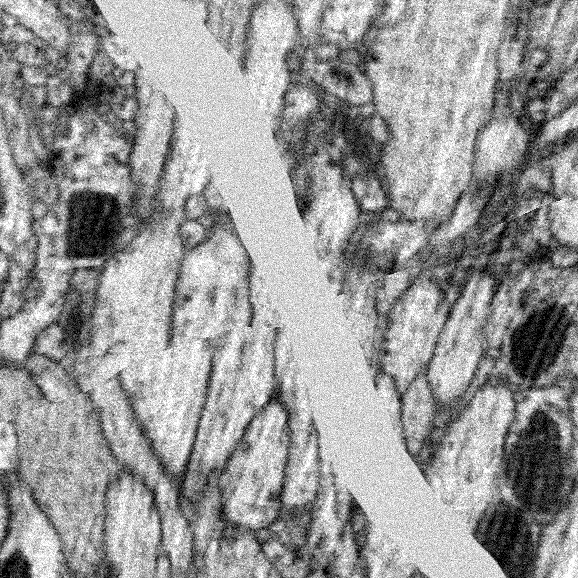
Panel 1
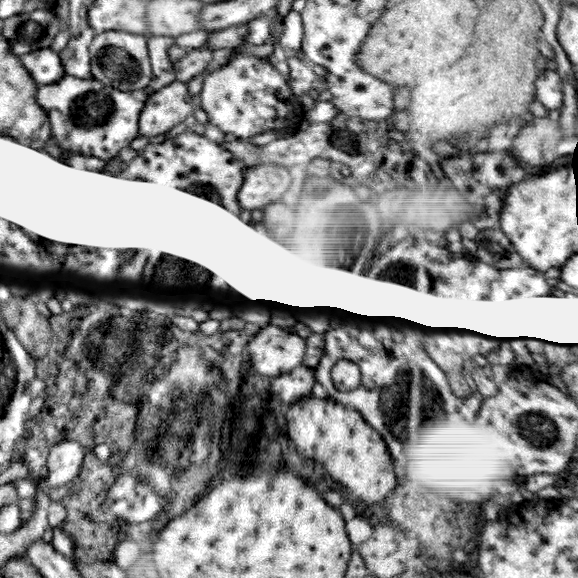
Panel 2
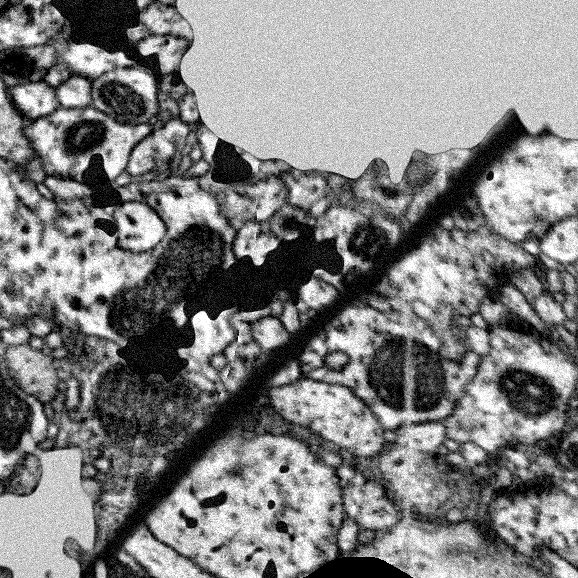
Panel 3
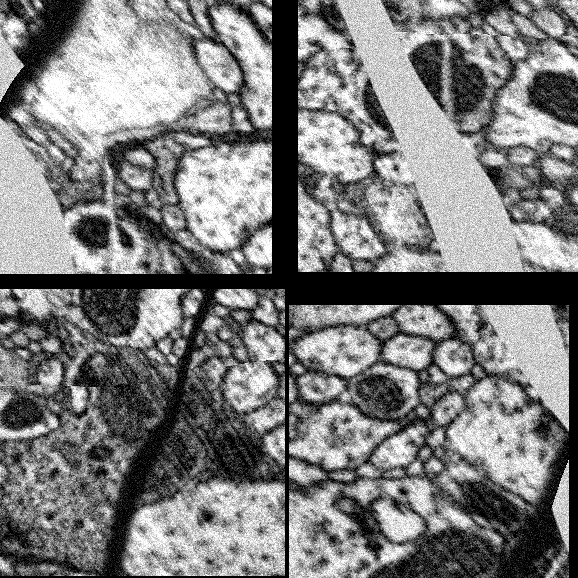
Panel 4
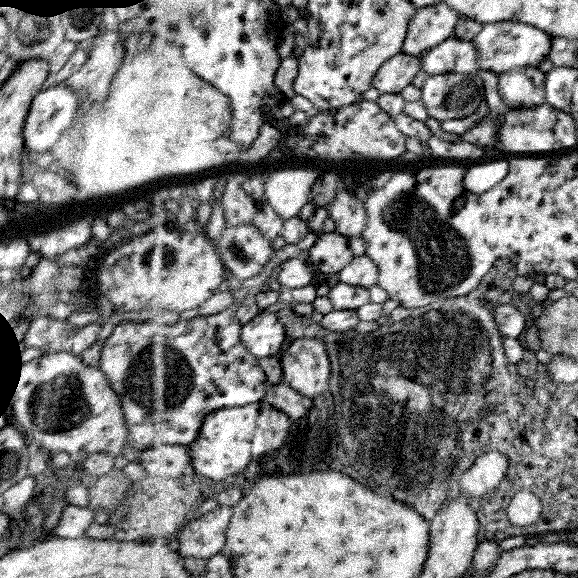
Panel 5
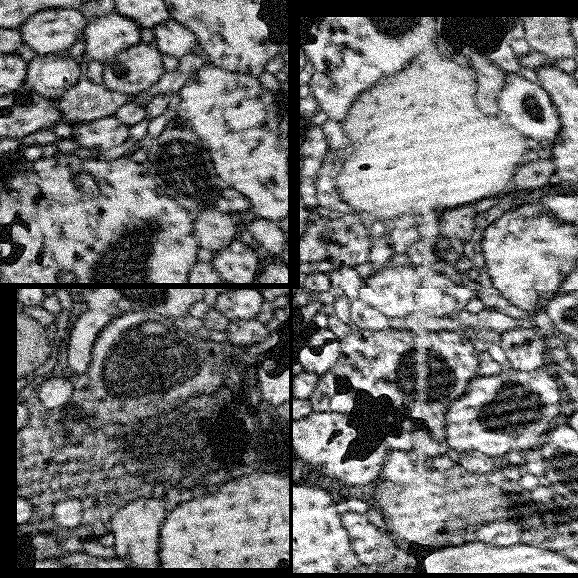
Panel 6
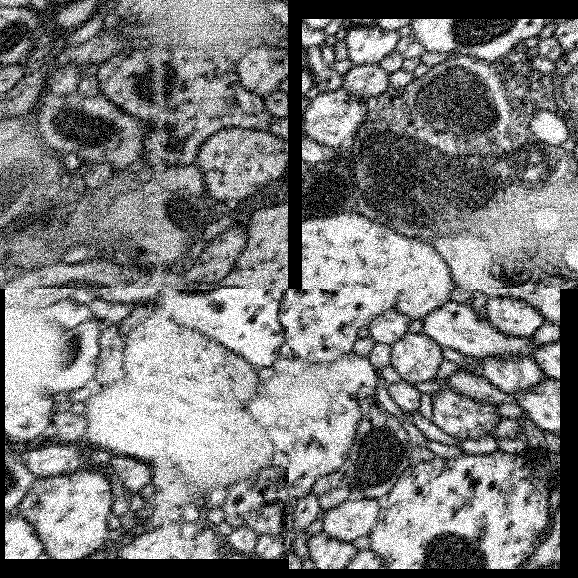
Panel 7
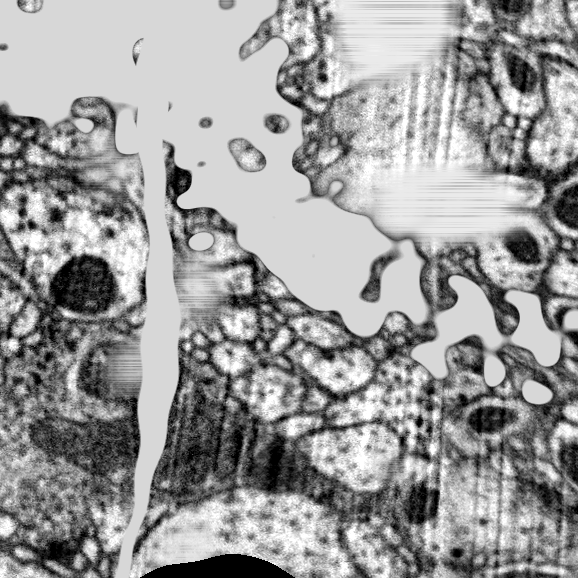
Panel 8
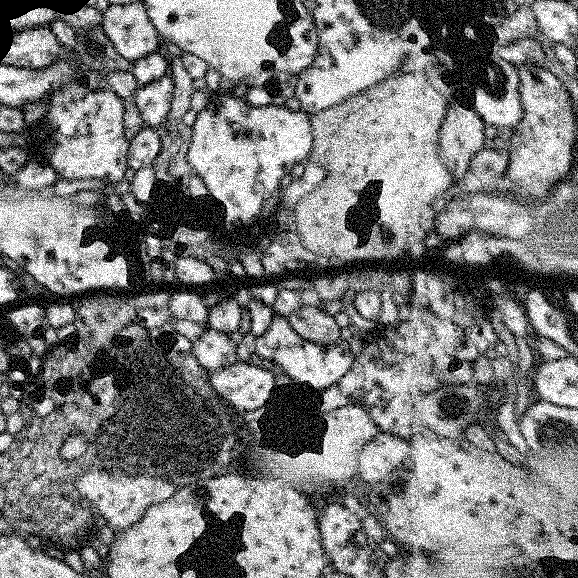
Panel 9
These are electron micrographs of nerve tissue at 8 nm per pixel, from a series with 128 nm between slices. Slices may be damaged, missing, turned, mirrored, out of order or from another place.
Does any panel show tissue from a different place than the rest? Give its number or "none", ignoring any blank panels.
1

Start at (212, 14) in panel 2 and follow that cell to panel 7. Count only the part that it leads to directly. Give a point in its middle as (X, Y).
(387, 328)

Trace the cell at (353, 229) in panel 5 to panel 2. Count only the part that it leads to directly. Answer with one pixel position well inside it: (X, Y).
(265, 184)

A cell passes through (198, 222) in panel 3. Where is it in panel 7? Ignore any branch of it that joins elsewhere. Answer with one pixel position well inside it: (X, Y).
(454, 529)

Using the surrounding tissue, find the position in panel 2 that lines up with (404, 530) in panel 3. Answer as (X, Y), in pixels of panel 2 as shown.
(407, 574)

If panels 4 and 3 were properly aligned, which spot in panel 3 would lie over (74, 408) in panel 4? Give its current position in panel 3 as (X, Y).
(66, 416)

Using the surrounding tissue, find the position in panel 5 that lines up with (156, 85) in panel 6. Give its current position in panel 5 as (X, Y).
(423, 118)

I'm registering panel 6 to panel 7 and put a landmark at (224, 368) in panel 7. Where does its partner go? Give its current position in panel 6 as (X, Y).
(368, 114)

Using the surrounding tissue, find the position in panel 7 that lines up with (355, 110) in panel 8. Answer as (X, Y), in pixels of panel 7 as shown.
(239, 379)

